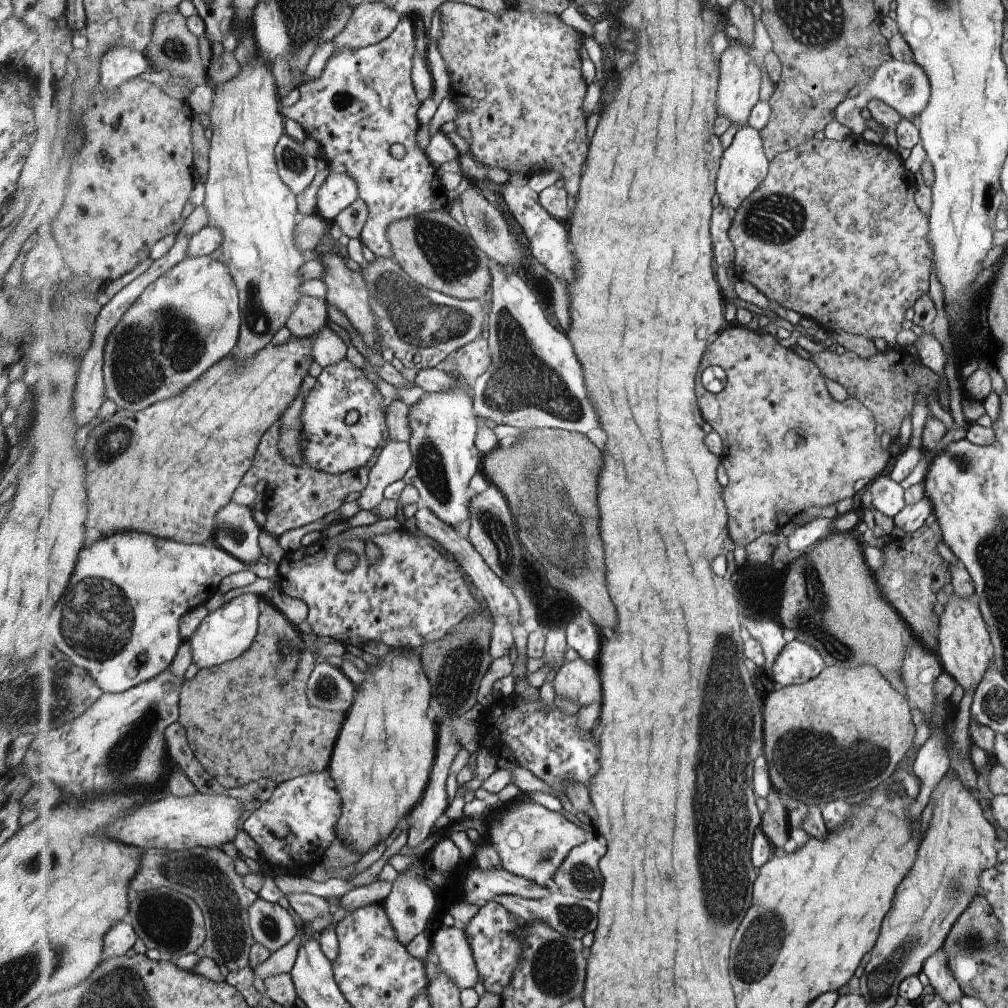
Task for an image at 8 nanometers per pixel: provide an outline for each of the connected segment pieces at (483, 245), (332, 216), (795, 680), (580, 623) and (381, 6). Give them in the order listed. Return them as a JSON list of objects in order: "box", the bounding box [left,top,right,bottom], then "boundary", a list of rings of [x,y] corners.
[{"box":[459,185,523,268],"boundary":[[[470,185],[459,198],[466,225],[469,227],[477,246],[500,265],[511,264],[514,268],[521,265],[523,261],[523,246],[515,238],[515,234],[511,230],[511,224],[505,218],[505,214],[493,202],[489,202],[483,196],[481,188],[477,185]]]},{"box":[318,172,359,223],"boundary":[[[331,172],[319,190],[318,213],[327,222],[335,223],[337,216],[359,197],[359,186],[355,178],[351,178],[349,174]]]},{"box":[772,638,825,687],"boundary":[[[795,638],[777,656],[772,678],[784,687],[802,685],[821,676],[825,667],[825,660],[813,645]]]},{"box":[566,608,601,664],"boundary":[[[581,608],[579,613],[570,620],[566,628],[568,634],[568,644],[573,648],[583,660],[589,664],[595,664],[601,652],[601,636],[591,620],[590,613]]]},{"box":[333,2,402,50],"boundary":[[[385,2],[361,3],[354,8],[348,25],[333,40],[334,50],[363,48],[389,38],[402,15]]]}]

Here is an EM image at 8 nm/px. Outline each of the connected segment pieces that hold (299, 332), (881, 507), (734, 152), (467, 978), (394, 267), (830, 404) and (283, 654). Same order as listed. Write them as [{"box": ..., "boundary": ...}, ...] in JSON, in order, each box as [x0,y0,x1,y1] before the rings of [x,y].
[{"box":[286,296,330,338],"boundary":[[[301,296],[293,314],[289,316],[286,327],[294,338],[315,337],[330,322],[326,299],[313,296]]]},{"box":[869,476,905,518],"boundary":[[[880,476],[869,488],[872,506],[887,518],[893,518],[905,506],[903,488],[889,476]]]},{"box":[716,124,769,211],"boundary":[[[749,124],[741,126],[734,135],[732,143],[725,149],[720,162],[716,184],[720,204],[731,211],[737,210],[767,178],[769,161],[762,134]]]},{"box":[430,926,480,988],"boundary":[[[441,926],[430,939],[430,949],[436,951],[437,967],[459,988],[475,988],[480,972],[463,926]]]},{"box":[363,258,487,369],"boundary":[[[377,258],[363,270],[363,278],[369,290],[369,304],[375,314],[375,326],[382,348],[393,351],[406,368],[429,369],[437,367],[448,356],[481,336],[487,323],[487,302],[483,300],[459,300],[419,284],[408,276],[402,266],[391,258]]]},{"box":[697,325,892,547],"boundary":[[[727,325],[718,333],[717,338],[708,344],[698,376],[703,376],[703,372],[705,372],[705,369],[709,368],[709,366],[720,366],[726,373],[727,384],[720,393],[713,394],[705,390],[703,382],[698,378],[697,398],[699,404],[701,404],[700,409],[704,419],[712,427],[713,431],[717,431],[721,435],[727,451],[721,457],[725,468],[727,468],[727,474],[730,480],[725,487],[725,502],[727,502],[729,506],[729,532],[731,532],[731,536],[733,536],[733,540],[736,541],[737,546],[746,547],[763,533],[777,533],[806,508],[822,508],[834,502],[853,498],[853,495],[856,493],[853,488],[855,488],[855,484],[857,484],[859,480],[873,480],[873,478],[877,478],[877,476],[885,470],[885,466],[891,464],[892,456],[889,455],[888,448],[881,448],[881,440],[877,438],[877,431],[875,431],[877,422],[874,413],[869,412],[868,406],[861,404],[860,399],[853,396],[849,396],[848,399],[844,401],[835,400],[835,397],[831,396],[835,391],[834,386],[821,376],[822,372],[817,364],[815,364],[812,359],[806,360],[801,358],[793,348],[785,348],[779,345],[776,336],[771,336],[759,330],[750,330],[745,325]]]},{"box":[179,600,347,789],"boundary":[[[266,600],[261,611],[261,630],[253,646],[239,658],[213,668],[200,669],[183,685],[179,721],[188,731],[197,758],[206,765],[209,773],[218,776],[225,787],[234,789],[261,778],[273,778],[280,785],[301,775],[329,770],[333,764],[334,748],[337,748],[347,714],[323,710],[311,704],[308,680],[321,657],[307,648],[310,643],[305,644],[301,634],[297,624]]]}]

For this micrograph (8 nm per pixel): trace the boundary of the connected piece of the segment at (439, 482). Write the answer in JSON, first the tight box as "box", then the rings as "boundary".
{"box":[402,376,486,527],"boundary":[[[455,376],[453,380],[459,384],[453,390],[425,393],[419,402],[411,405],[410,445],[414,461],[402,480],[418,490],[421,502],[443,522],[455,527],[470,520],[471,500],[477,494],[470,483],[486,456],[476,443],[482,423],[474,408],[474,382],[463,376]]]}

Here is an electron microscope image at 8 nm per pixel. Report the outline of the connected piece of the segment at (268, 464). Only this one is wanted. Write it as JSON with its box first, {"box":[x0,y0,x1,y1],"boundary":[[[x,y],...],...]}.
{"box":[247,419,375,537],"boundary":[[[279,419],[265,434],[264,439],[260,442],[260,447],[256,452],[253,461],[253,468],[247,472],[247,480],[259,478],[266,480],[265,489],[265,514],[266,523],[263,530],[279,537],[285,532],[295,528],[301,528],[311,522],[321,520],[330,512],[335,512],[343,506],[345,498],[351,492],[362,493],[369,486],[371,465],[375,460],[363,468],[357,468],[345,474],[329,474],[311,468],[305,463],[303,466],[291,464],[279,450],[279,440],[281,438],[281,419]]]}

